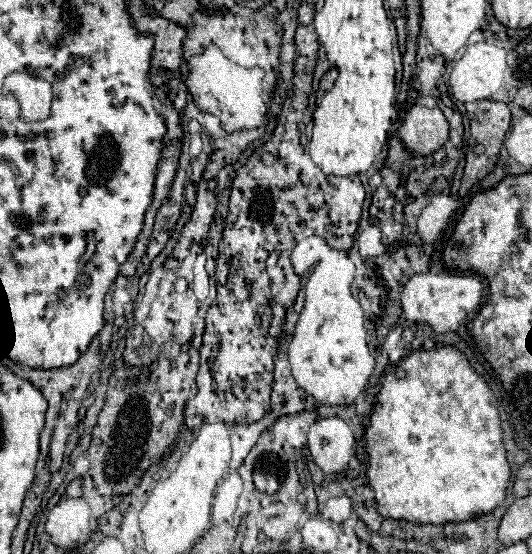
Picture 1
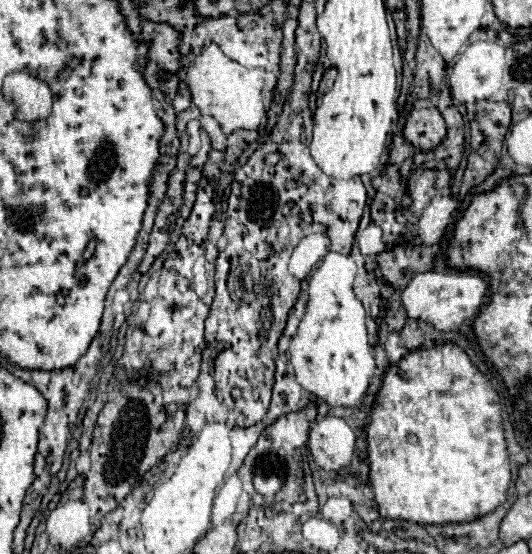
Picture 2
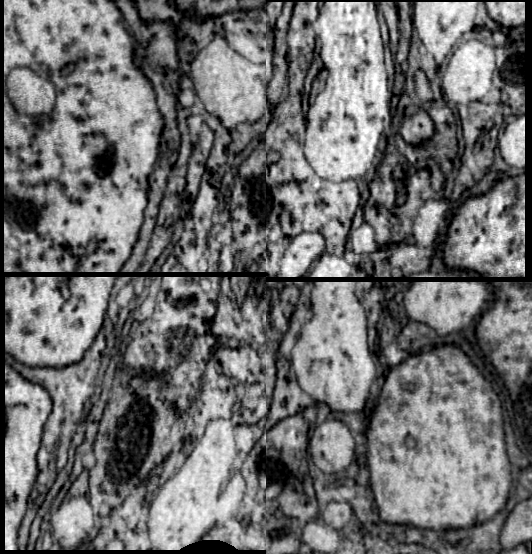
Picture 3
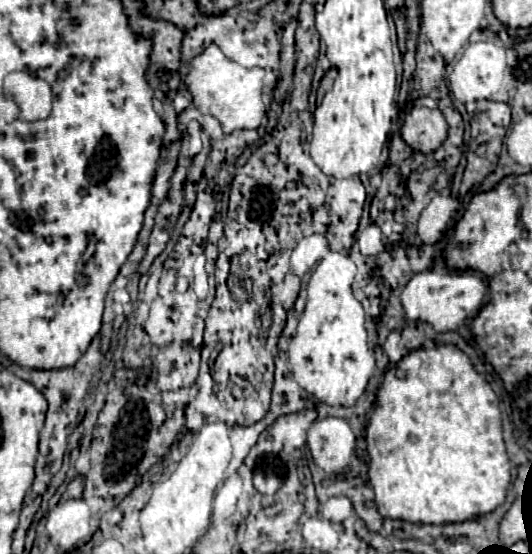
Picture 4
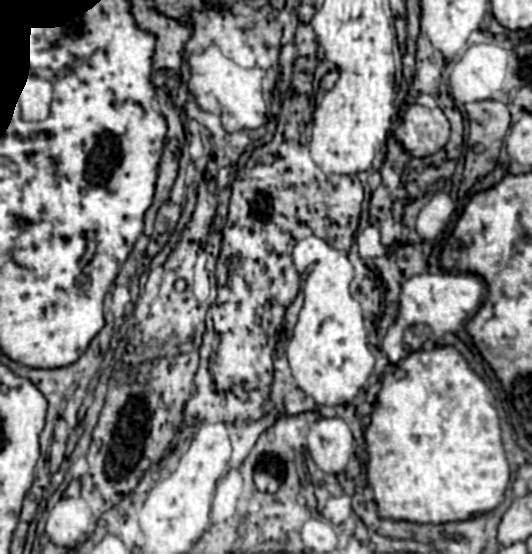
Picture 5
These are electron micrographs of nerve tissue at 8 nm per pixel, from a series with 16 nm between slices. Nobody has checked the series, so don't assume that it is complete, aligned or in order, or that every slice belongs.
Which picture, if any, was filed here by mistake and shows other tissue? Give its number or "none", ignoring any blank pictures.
none

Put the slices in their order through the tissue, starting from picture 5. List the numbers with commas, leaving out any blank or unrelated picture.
5, 1, 4, 2, 3

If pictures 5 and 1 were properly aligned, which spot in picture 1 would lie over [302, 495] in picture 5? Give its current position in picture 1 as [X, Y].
[302, 495]

